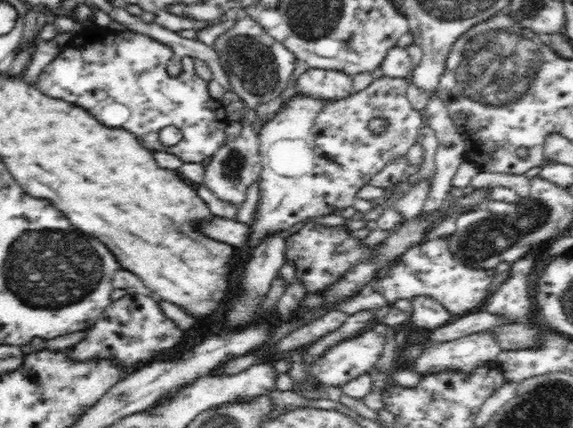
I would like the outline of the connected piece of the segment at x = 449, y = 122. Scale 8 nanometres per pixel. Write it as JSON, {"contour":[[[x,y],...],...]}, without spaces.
{"contour":[[[435,91],[428,96],[427,105],[423,110],[423,114],[425,124],[428,124],[435,131],[435,134],[439,139],[439,149],[435,154],[435,174],[430,180],[430,191],[419,214],[420,216],[429,216],[429,214],[433,214],[435,210],[441,209],[442,200],[448,195],[448,192],[452,187],[451,180],[455,172],[457,172],[457,166],[465,160],[466,142],[464,141],[464,138],[461,138],[461,135],[458,132],[459,128],[457,128],[454,116],[439,98],[438,91]]]}

